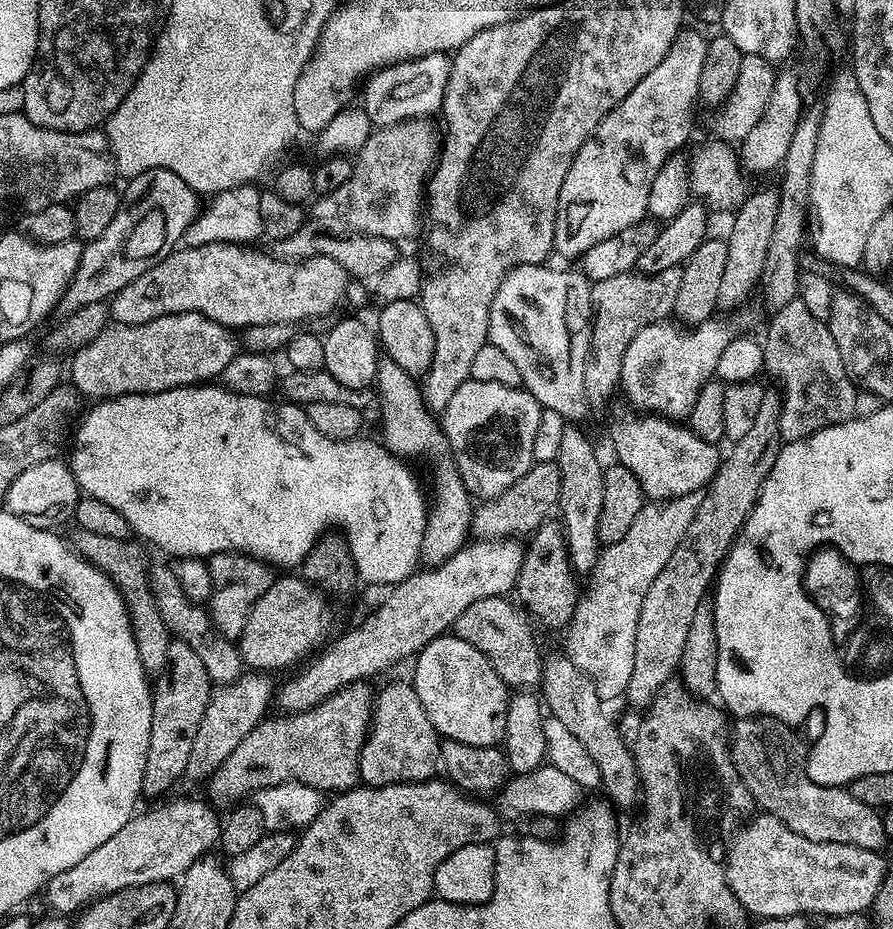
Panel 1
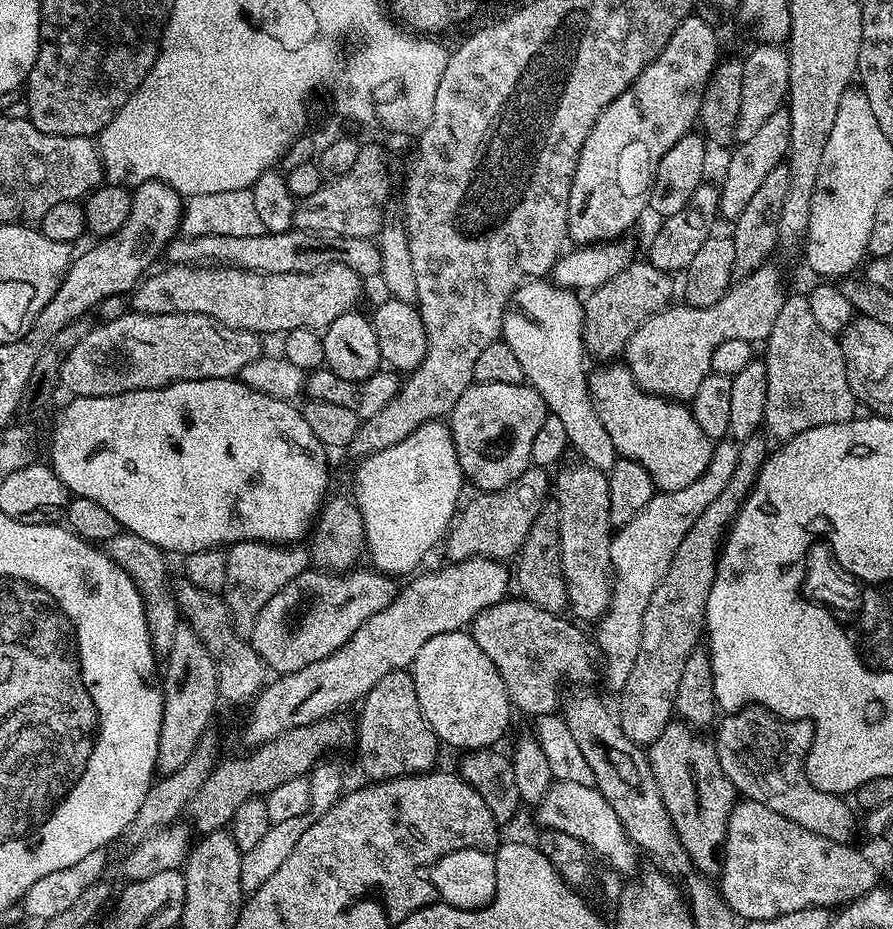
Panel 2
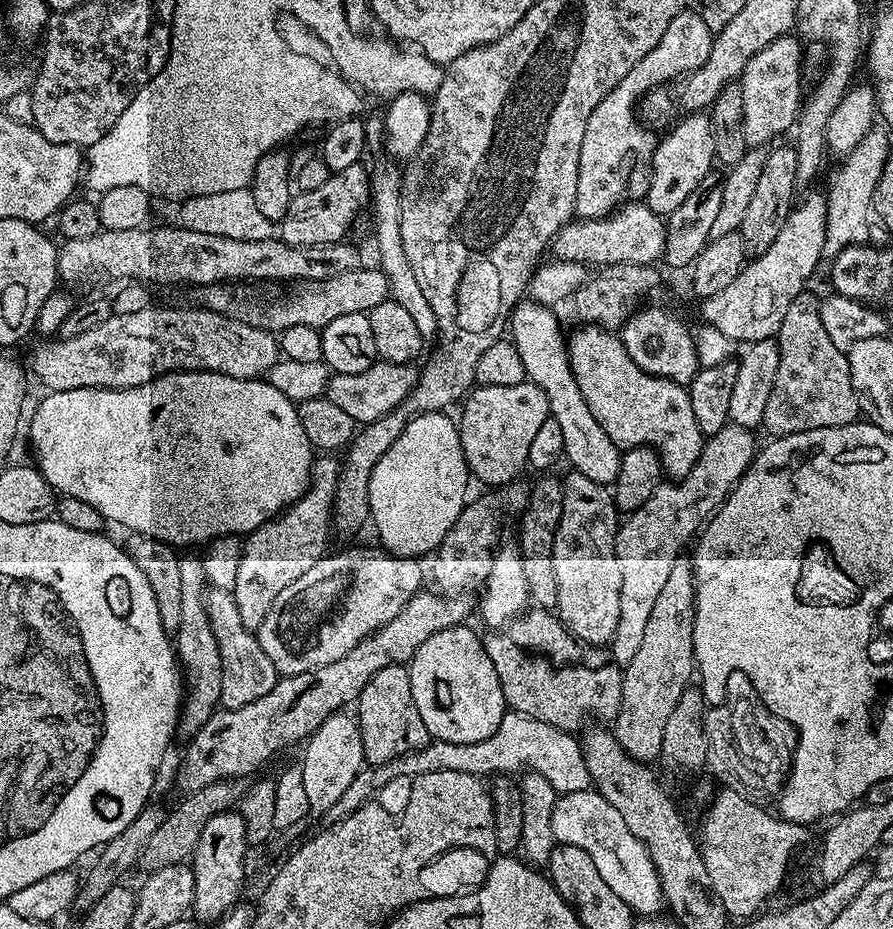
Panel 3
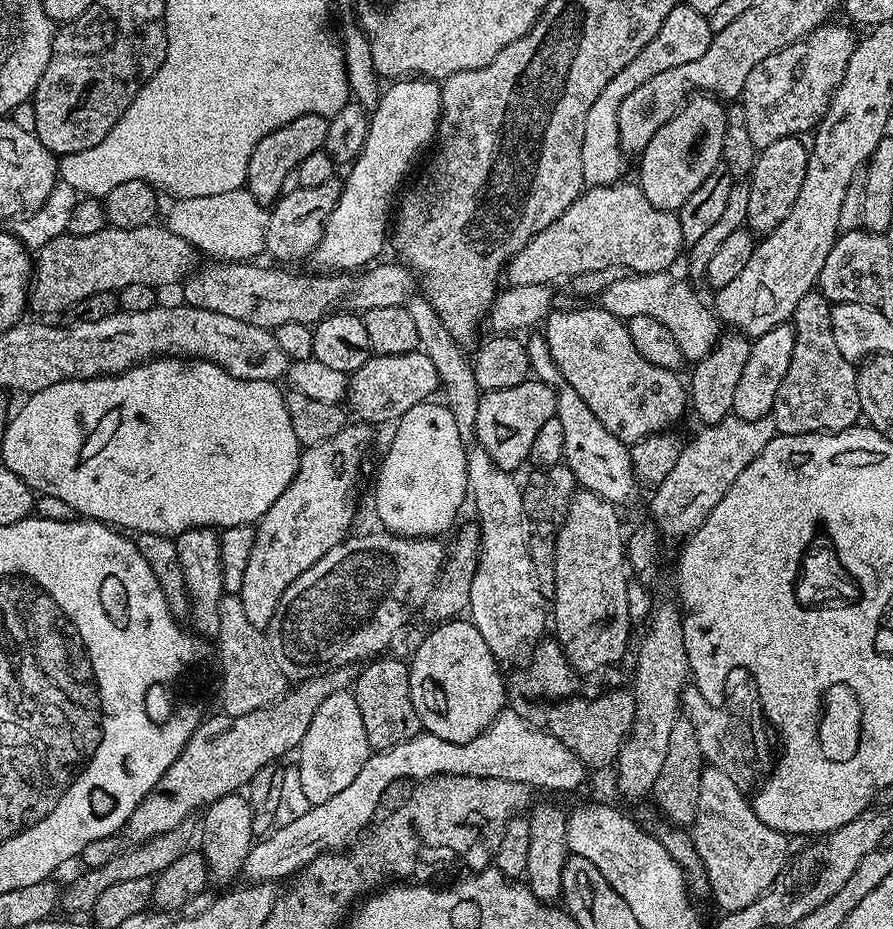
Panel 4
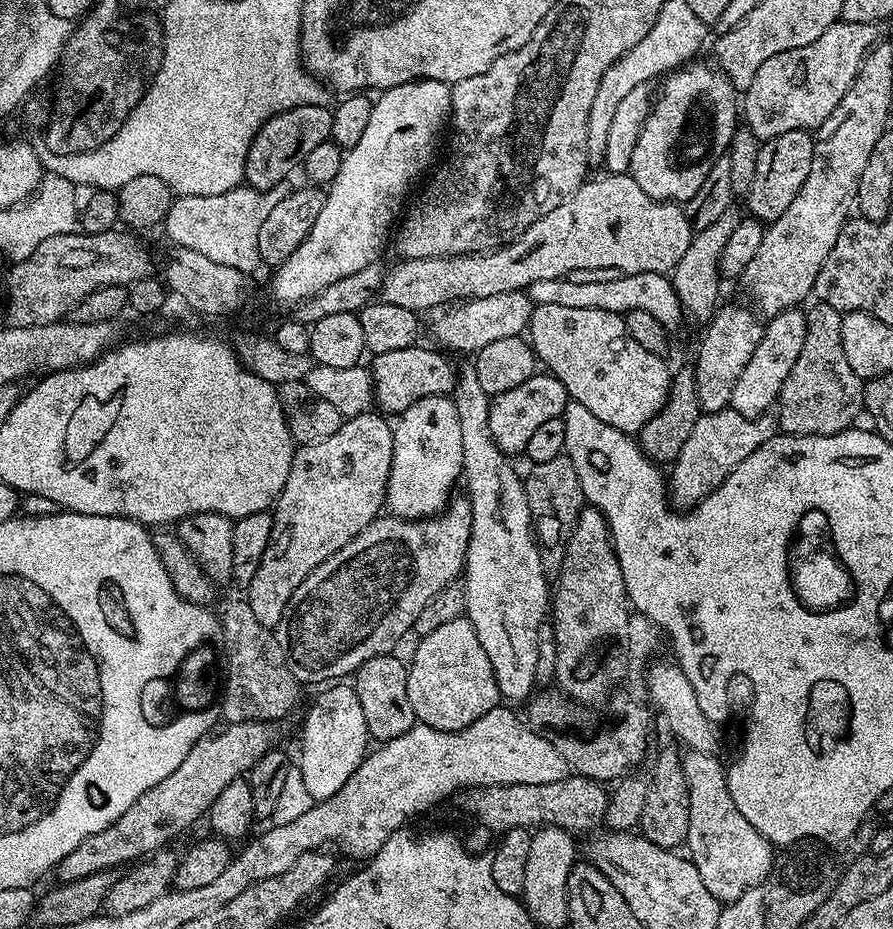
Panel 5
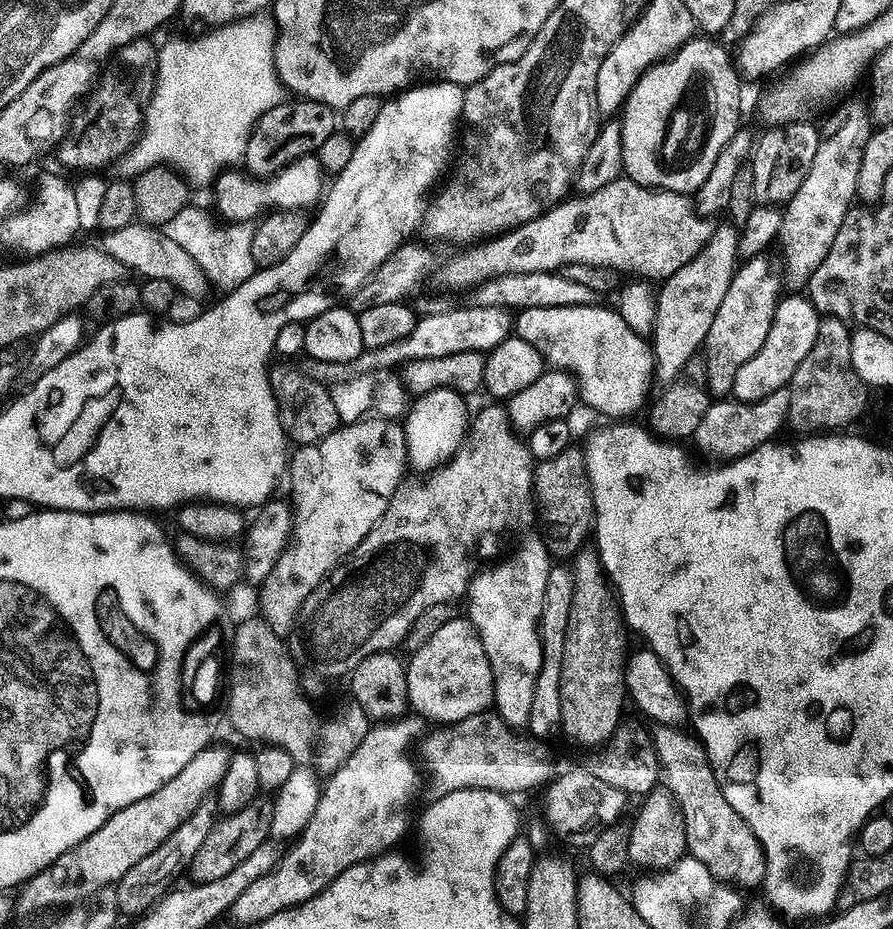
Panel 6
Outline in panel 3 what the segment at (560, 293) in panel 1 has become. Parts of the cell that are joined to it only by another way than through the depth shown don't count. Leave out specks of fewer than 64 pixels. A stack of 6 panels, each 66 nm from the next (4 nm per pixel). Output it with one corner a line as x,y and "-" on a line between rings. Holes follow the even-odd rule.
535,302
517,304
510,317
510,339
522,358
522,366
526,366
527,379
546,394
551,419
562,426
566,460
572,463
575,471
593,479
595,483
611,486
618,478
622,452
614,442
610,442
610,434
598,426
594,414
590,414
590,406
586,406
578,390
578,382
574,382
568,361
566,332
560,329
560,320
554,313
551,307

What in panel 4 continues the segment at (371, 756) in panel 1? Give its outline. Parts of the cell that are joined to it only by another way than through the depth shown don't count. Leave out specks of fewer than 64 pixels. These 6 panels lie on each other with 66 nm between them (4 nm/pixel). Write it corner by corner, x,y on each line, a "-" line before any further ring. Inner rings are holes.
381,655
365,663
361,667
365,668
362,670
360,668
355,677
354,695
372,750
393,748
419,736
422,731
420,719
414,710
414,702
410,698
408,664
388,655

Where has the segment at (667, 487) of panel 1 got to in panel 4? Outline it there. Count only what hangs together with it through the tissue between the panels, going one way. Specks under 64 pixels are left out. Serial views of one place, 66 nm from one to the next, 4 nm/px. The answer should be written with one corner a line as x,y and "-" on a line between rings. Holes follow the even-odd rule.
601,306
568,308
565,312
552,310
543,321
542,335
550,346
550,354
558,366
560,378
578,390
578,398
590,406
590,414
594,414
594,418
598,418
598,422
602,422
602,426
606,426
606,430
610,430
610,434
614,434
614,438
623,444
631,446
655,432
675,429
684,412
686,416
689,411
690,397
685,381
680,381
673,369
646,362
646,358
638,354
638,346
630,342
627,323

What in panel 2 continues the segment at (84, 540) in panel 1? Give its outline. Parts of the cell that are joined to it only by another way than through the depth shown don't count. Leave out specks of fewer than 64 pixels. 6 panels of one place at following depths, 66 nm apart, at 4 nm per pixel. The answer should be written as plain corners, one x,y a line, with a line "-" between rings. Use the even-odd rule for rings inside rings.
123,530
114,538
104,541
102,547
113,562
122,566
126,574
130,574
144,603
146,626
150,630
152,649
155,650
157,657
166,658
170,654
170,646
174,646
174,634
182,626
180,607
177,606
172,593
173,581
168,580
169,557
164,549
154,546
154,542
146,542
146,538
138,538
138,534

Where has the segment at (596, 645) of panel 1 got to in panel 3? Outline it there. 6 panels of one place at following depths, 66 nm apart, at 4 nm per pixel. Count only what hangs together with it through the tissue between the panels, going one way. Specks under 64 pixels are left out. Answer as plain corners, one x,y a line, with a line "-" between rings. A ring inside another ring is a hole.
729,422
718,434
707,437
704,442
704,449
694,464
694,470
675,482
662,482
650,499
641,506
638,511
631,513
628,520
619,525
616,533
616,557
622,566
622,610
618,614
618,630
614,630
610,641
610,651
616,663
623,666
638,654
638,645
646,631
646,622
654,607
654,602
661,592
666,578
670,574
674,562
685,551
684,547
693,543
694,537
703,529
706,521
719,509
720,505
728,499
733,488
740,481
744,471
752,464
753,458
758,451
756,444
757,433
751,428
743,428

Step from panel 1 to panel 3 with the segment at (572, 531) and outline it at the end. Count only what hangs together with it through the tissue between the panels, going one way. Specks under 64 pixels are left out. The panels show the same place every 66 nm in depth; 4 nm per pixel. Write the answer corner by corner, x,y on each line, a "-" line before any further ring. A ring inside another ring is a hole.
575,470
569,473
561,481
562,518
554,534
554,579
558,581
558,602
554,612
581,644
604,646
611,641
614,630
618,630
618,614
622,610
622,566
616,557
620,511
607,485
595,483

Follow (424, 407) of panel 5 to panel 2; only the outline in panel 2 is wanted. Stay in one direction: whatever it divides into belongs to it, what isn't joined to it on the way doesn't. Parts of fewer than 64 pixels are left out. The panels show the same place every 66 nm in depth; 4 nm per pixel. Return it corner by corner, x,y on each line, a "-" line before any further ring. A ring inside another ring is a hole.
431,420
415,428
402,442
365,456
357,464
360,465
356,468
354,499
364,523
364,542
367,555
372,555
371,567
393,578
407,577
420,568
428,551
445,539
461,503
460,487
465,487
466,481
454,450
451,427
444,420

